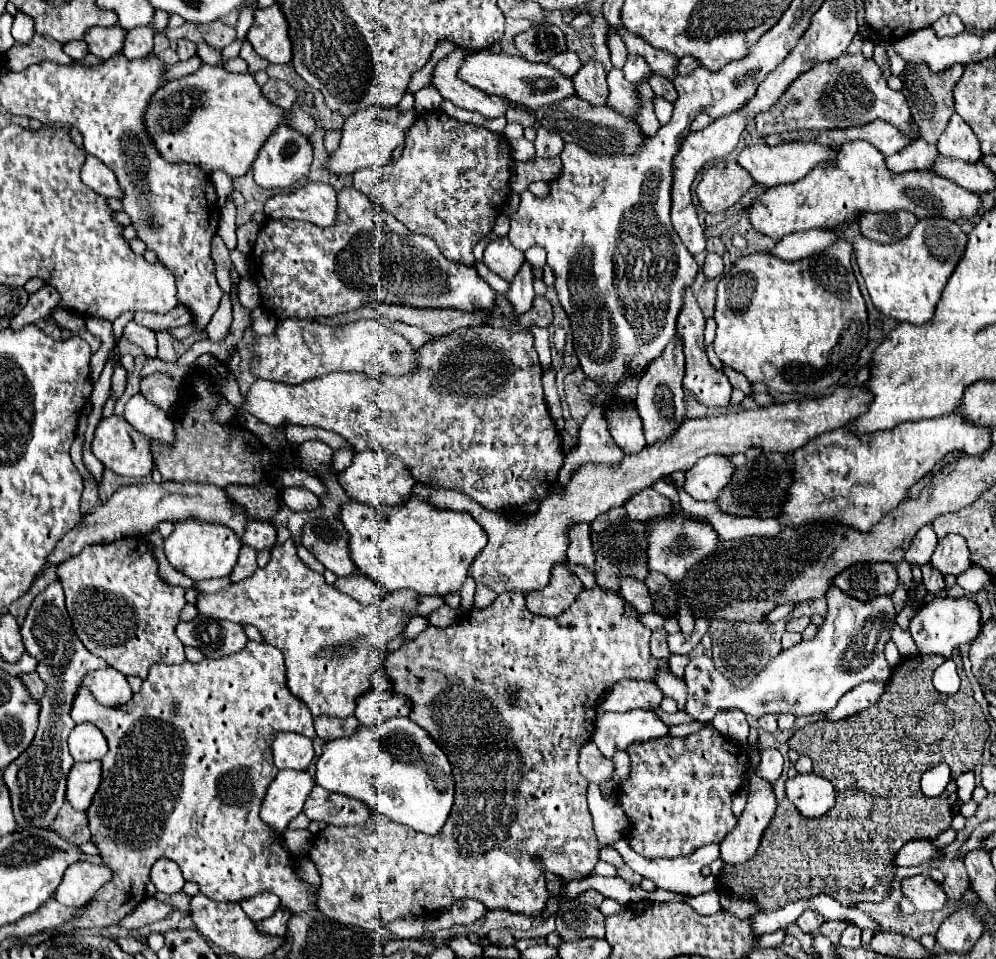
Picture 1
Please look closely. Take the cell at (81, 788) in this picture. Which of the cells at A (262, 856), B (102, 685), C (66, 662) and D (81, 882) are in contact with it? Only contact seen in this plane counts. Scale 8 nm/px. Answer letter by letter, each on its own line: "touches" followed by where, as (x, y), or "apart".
A: touches (99, 785)
B: apart
C: touches (66, 781)
D: apart

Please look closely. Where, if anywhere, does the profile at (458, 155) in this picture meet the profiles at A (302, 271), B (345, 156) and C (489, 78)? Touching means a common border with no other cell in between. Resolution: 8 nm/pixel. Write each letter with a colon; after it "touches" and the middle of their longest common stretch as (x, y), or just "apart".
A: touches (409, 228)
B: touches (371, 167)
C: apart

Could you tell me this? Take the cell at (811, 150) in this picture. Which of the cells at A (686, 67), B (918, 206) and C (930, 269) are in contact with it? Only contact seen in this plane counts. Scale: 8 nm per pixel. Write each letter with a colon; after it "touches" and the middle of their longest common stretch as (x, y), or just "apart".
A: apart
B: touches (807, 173)
C: apart

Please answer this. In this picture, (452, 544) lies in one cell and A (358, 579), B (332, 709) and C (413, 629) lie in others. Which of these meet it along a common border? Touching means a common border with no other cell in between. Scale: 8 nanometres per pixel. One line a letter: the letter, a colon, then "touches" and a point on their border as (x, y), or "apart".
A: touches (373, 580)
B: touches (414, 591)
C: apart

